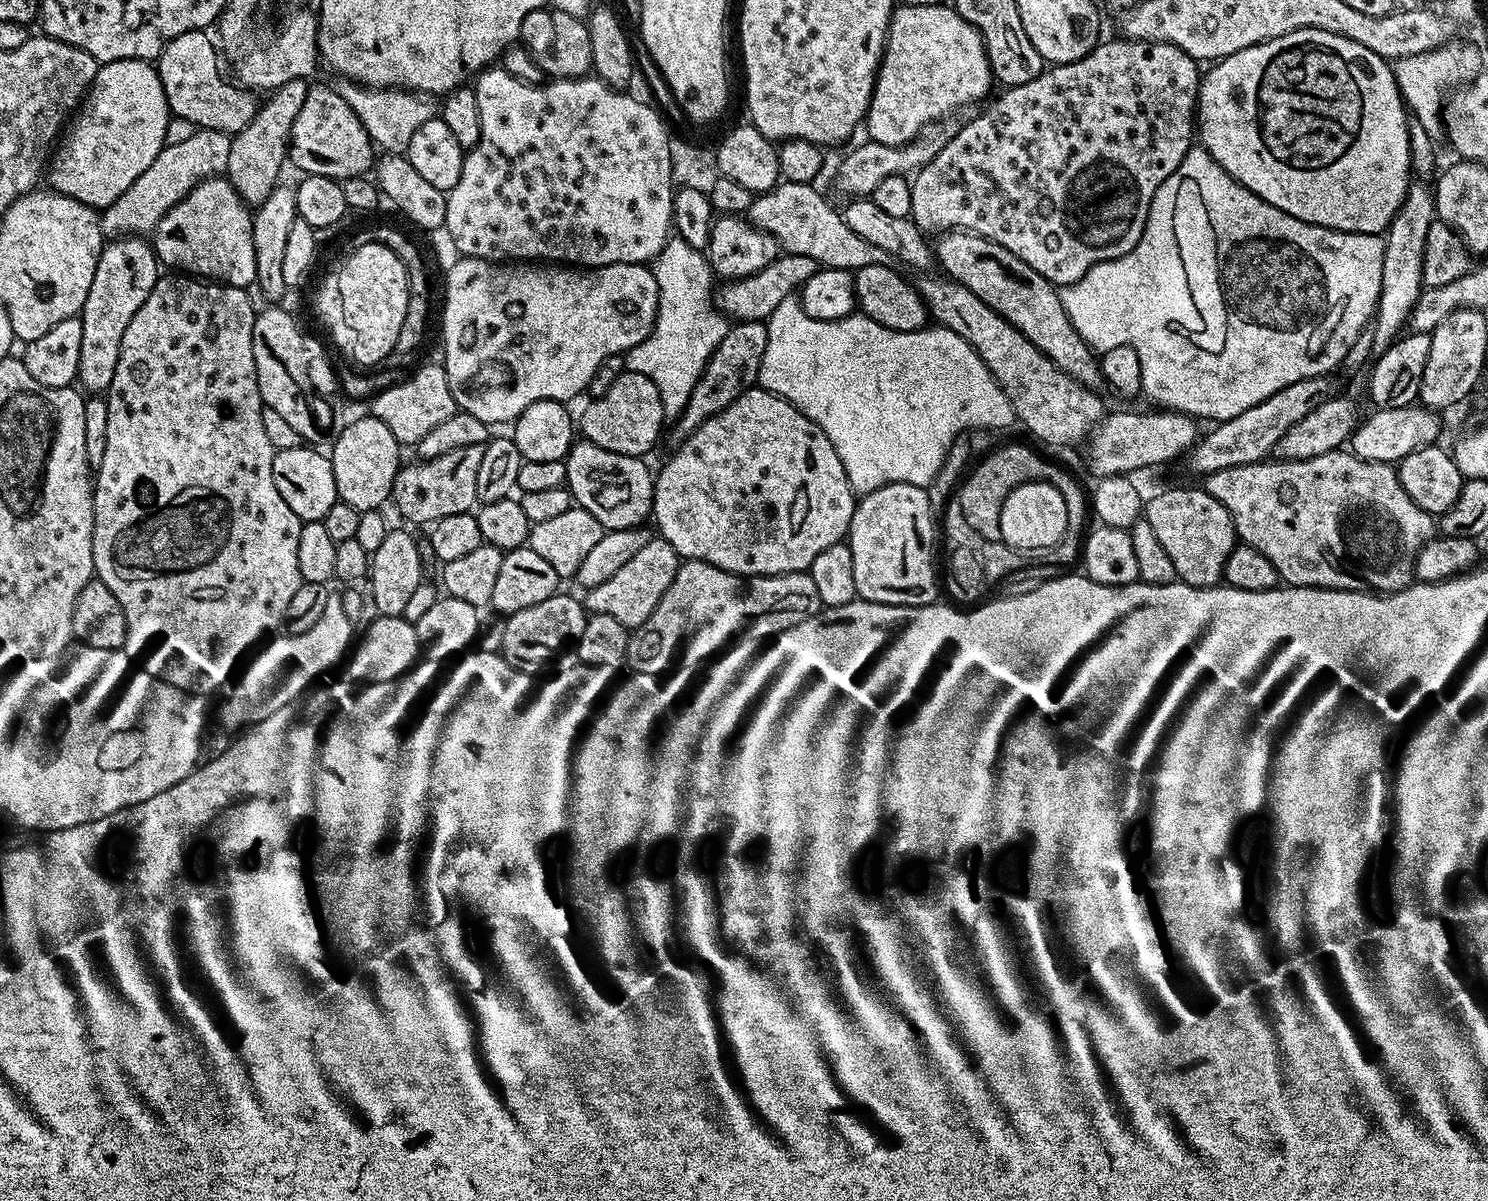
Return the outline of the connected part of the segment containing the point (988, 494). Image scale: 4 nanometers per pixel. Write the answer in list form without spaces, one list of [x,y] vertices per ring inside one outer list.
[[[1004,444],[984,456],[972,468],[972,473],[964,480],[960,488],[958,503],[962,506],[962,518],[970,522],[973,530],[978,530],[982,538],[1000,539],[1000,523],[1002,522],[1002,506],[1010,494],[1018,486],[1026,482],[1046,482],[1059,485],[1064,476],[1064,468],[1047,460],[1044,456],[1028,456],[1032,448],[1028,444]]]

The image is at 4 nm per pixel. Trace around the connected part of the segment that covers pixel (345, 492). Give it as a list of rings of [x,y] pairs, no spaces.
[[[365,414],[361,420],[352,420],[331,441],[330,459],[334,470],[336,495],[339,499],[354,506],[359,512],[375,512],[389,503],[396,476],[401,470],[400,445],[390,434],[386,422],[371,414]]]

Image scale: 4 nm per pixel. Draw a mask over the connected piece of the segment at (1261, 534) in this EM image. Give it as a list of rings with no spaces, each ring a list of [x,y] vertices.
[[[1337,450],[1330,454],[1318,454],[1313,460],[1278,460],[1269,458],[1258,464],[1247,464],[1246,466],[1230,466],[1226,470],[1218,470],[1203,477],[1202,487],[1209,492],[1230,514],[1230,518],[1236,527],[1237,537],[1243,543],[1248,544],[1254,550],[1266,554],[1270,562],[1274,562],[1274,570],[1278,570],[1281,581],[1293,588],[1344,588],[1348,592],[1374,592],[1387,594],[1407,588],[1414,580],[1414,569],[1416,566],[1416,555],[1420,547],[1434,535],[1434,517],[1430,512],[1424,512],[1422,506],[1418,506],[1402,490],[1399,471],[1391,464],[1363,460],[1354,455],[1351,450]]]

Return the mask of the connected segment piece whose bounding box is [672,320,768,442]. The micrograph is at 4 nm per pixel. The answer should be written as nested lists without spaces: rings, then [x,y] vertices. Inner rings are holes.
[[[741,320],[733,323],[718,342],[714,354],[708,359],[708,366],[700,375],[688,405],[682,410],[680,416],[675,417],[672,428],[673,441],[679,442],[694,434],[702,422],[706,422],[714,414],[726,410],[734,398],[738,398],[746,390],[757,387],[762,366],[762,354],[766,354],[768,341],[768,326],[762,320]]]

